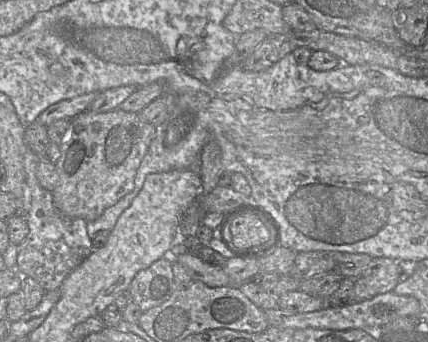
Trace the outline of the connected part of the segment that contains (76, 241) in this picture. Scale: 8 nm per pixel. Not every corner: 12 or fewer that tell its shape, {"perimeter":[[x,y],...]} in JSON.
{"perimeter":[[24,154],[31,207],[16,270],[59,289],[93,251],[87,221],[64,217]]}

